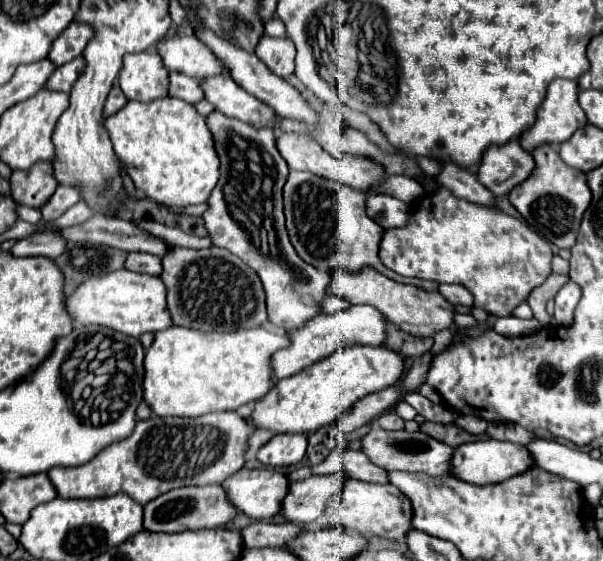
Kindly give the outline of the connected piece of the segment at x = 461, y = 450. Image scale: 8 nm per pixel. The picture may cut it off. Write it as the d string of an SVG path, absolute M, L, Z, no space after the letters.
M484 439L484 441L472 441L462 447L458 445L454 449L454 457L450 461L450 475L456 475L460 481L466 481L472 485L488 485L488 483L498 483L508 477L514 477L526 471L528 467L532 467L532 459L524 445Z

